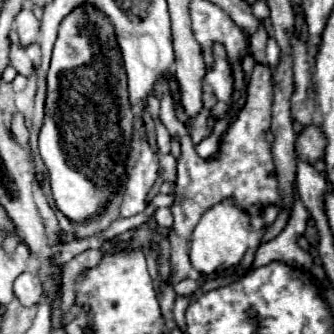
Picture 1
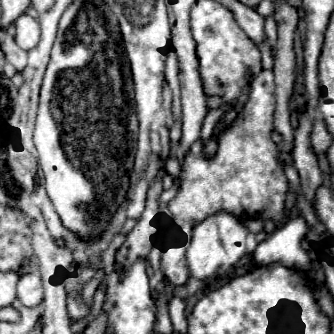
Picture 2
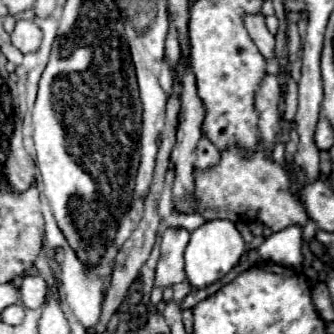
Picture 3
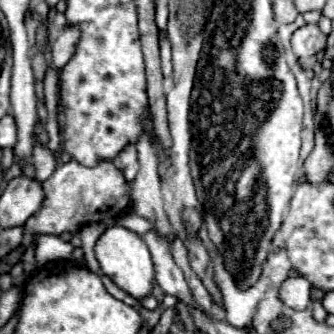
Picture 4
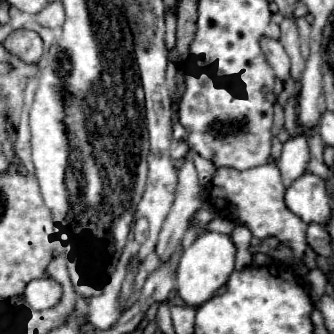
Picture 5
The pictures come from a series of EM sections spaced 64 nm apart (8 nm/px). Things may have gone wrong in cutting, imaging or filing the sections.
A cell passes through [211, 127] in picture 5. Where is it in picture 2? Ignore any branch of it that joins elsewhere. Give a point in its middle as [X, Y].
[224, 54]

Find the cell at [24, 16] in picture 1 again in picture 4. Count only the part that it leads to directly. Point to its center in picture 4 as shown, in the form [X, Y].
[308, 39]

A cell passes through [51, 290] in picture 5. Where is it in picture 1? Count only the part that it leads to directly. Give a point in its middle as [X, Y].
[27, 288]

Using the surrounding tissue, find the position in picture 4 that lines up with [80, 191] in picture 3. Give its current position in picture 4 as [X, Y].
[253, 191]

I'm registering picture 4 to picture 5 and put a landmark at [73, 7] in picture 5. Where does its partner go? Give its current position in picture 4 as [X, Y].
[260, 7]

